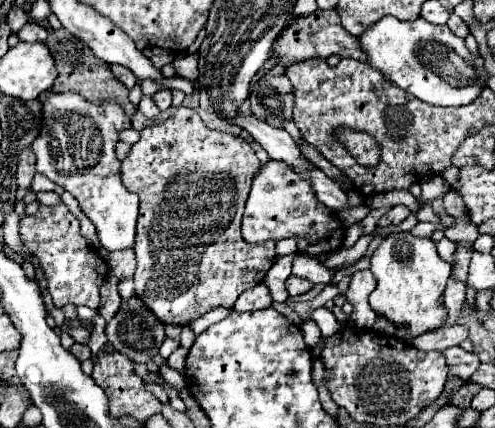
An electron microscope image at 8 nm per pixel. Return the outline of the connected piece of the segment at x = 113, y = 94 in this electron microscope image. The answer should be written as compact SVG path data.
M64 28L60 30L52 30L50 36L46 38L46 46L50 48L56 68L58 68L58 80L54 82L54 92L78 92L82 94L86 100L90 102L104 102L104 100L116 100L124 106L128 116L134 116L136 108L134 104L128 100L128 88L110 72L110 64L98 60L94 56L94 52L82 42L78 40L74 34L66 32Z

